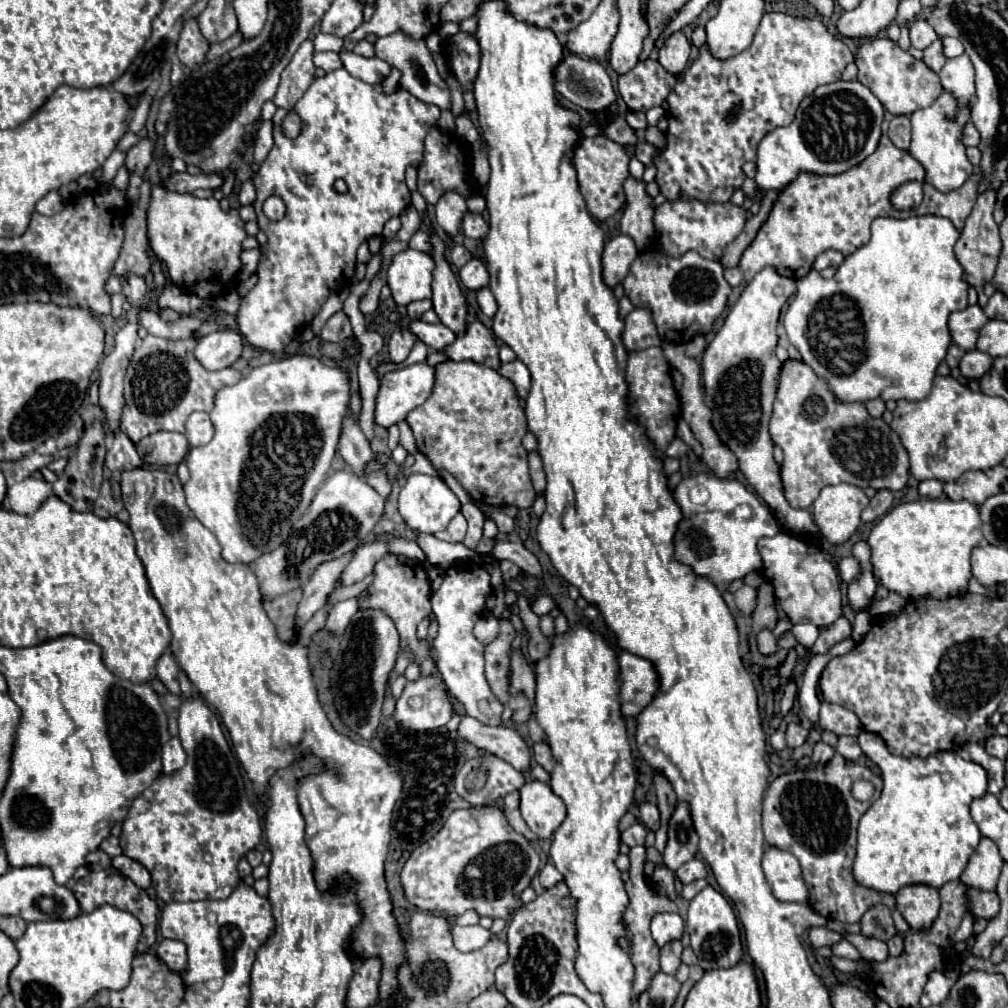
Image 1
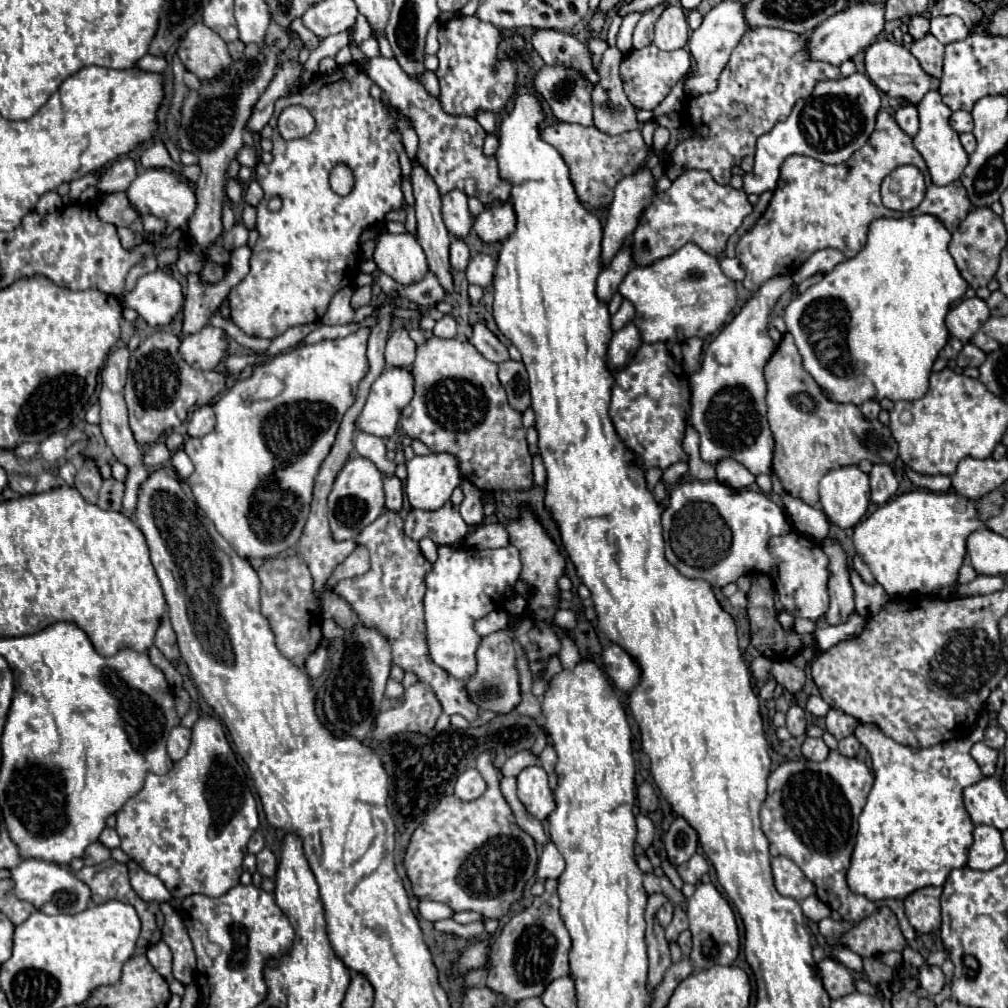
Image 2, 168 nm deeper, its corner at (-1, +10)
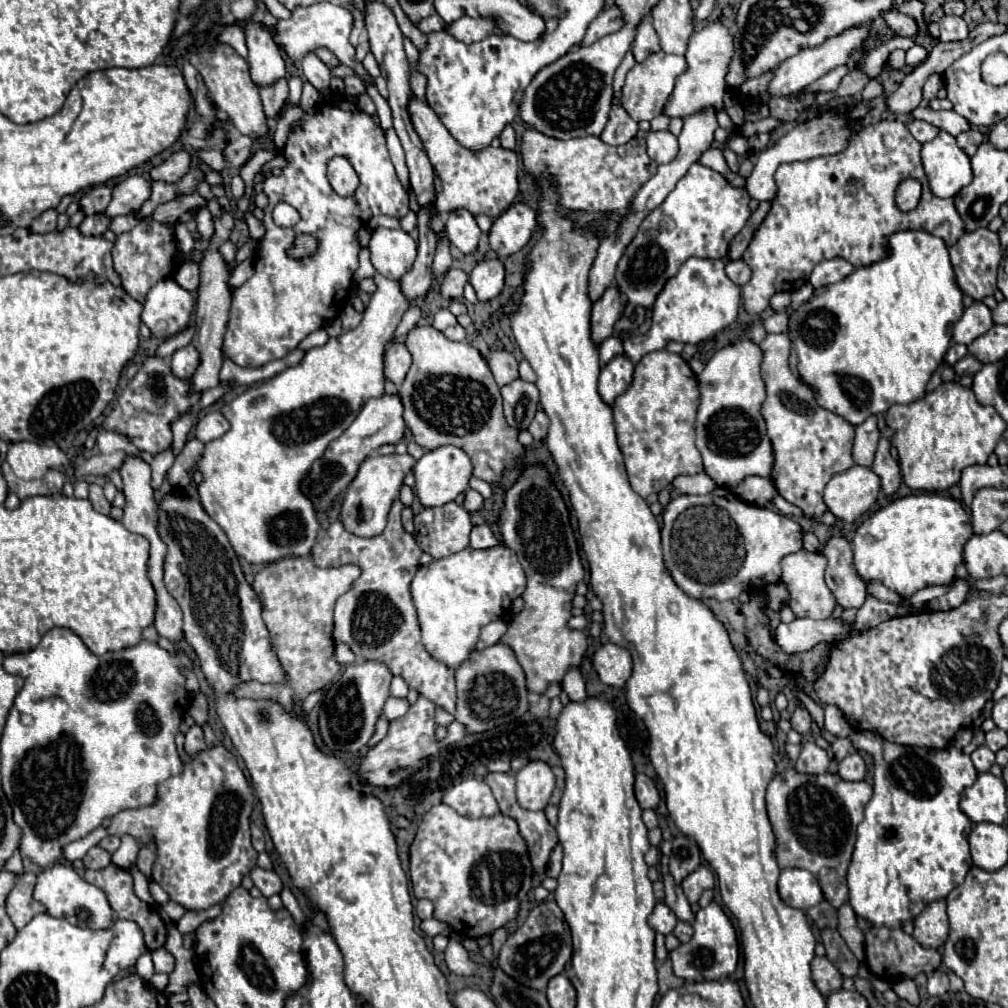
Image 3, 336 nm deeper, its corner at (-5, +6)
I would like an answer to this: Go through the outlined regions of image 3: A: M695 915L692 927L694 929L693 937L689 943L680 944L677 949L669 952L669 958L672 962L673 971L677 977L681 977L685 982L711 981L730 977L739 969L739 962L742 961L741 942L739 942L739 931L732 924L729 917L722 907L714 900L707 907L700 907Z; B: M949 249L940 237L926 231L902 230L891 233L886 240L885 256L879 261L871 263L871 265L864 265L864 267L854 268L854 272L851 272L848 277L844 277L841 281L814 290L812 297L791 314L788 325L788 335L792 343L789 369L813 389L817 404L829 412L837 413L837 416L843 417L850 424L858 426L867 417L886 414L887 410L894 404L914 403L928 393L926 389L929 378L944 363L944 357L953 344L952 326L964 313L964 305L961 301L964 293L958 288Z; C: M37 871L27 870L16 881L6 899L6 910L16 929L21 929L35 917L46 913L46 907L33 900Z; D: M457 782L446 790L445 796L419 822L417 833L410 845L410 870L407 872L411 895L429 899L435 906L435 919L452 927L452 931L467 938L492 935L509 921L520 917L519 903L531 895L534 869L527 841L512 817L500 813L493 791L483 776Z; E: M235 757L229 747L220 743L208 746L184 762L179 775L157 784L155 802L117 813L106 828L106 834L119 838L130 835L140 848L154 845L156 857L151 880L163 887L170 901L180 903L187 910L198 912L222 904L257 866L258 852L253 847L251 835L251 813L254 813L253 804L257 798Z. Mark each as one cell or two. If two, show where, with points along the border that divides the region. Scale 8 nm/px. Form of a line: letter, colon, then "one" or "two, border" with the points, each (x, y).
A: one
B: one
C: one
D: two, border (441, 802), (449, 804), (460, 814), (472, 817), (489, 816), (497, 811), (499, 812)
E: one

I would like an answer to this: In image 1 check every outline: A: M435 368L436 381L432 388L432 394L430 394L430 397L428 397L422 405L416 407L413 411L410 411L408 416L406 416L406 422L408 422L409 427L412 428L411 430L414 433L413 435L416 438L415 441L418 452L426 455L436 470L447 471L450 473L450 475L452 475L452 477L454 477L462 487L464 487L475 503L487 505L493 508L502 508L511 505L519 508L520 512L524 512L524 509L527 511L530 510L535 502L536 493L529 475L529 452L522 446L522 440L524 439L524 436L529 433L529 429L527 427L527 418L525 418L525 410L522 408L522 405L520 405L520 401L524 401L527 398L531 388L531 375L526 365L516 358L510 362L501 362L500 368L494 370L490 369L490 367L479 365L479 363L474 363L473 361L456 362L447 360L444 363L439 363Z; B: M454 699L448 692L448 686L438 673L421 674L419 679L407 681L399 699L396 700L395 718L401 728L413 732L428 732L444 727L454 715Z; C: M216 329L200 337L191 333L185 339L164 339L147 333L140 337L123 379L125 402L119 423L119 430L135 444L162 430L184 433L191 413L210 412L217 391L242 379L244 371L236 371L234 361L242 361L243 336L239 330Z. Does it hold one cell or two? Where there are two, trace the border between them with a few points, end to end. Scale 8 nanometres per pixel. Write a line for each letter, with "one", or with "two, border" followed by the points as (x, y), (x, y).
A: two, border (496, 370), (513, 384), (520, 400)
B: one
C: two, border (200, 337), (194, 348), (194, 356), (207, 370), (218, 370), (233, 364), (235, 365)

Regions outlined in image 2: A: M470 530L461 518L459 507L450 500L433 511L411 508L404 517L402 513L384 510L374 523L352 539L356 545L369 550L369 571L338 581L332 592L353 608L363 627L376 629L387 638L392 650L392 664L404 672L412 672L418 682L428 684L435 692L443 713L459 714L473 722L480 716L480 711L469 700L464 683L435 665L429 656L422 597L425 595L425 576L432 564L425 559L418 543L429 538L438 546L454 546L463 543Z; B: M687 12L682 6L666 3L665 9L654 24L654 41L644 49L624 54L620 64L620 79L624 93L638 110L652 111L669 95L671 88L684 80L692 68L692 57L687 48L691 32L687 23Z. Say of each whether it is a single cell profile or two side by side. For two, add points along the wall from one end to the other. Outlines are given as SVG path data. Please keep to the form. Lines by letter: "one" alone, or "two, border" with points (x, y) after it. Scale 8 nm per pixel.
A: two, border (404, 517), (403, 531), (417, 542)
B: two, border (653, 43), (664, 50), (686, 47)

